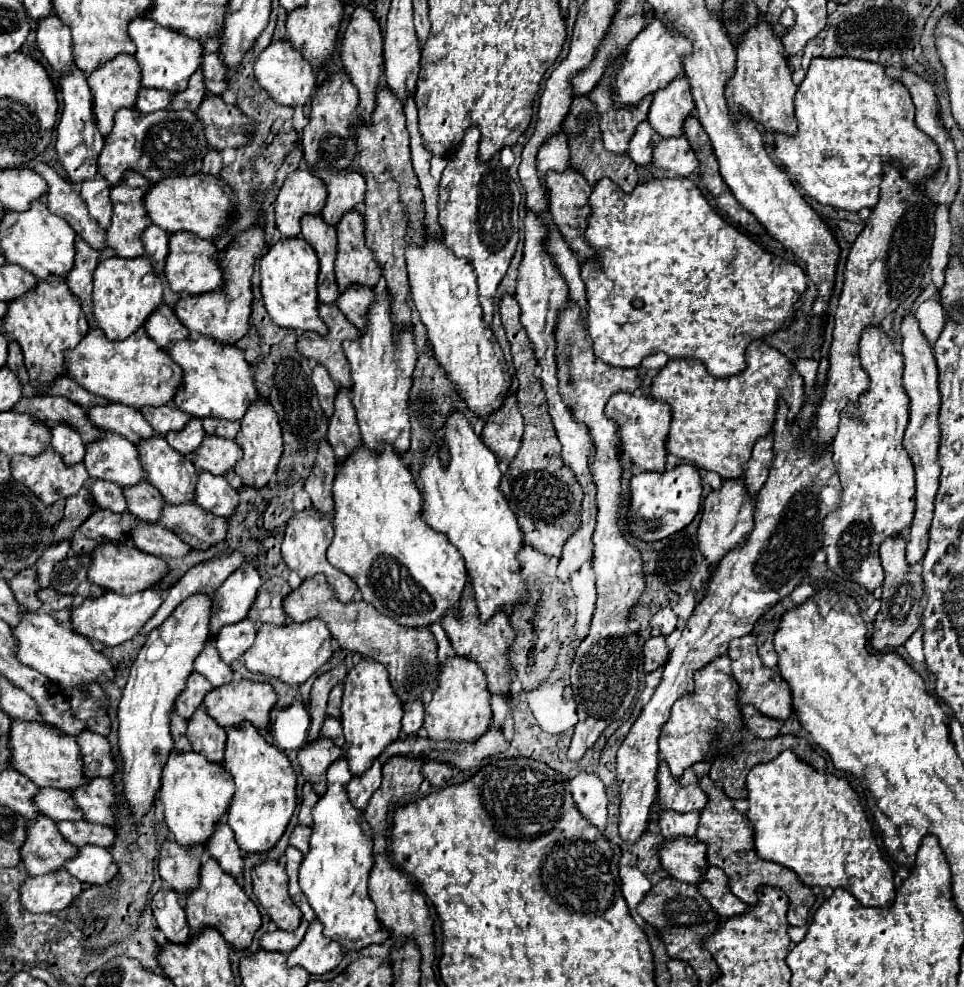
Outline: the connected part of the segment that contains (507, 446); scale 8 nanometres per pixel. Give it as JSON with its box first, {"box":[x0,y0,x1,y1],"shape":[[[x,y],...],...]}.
{"box":[482,395,524,463],"shape":[[[512,395],[506,399],[500,411],[496,411],[484,425],[482,441],[490,451],[498,455],[500,461],[510,463],[520,447],[522,431],[524,431],[522,415],[518,411],[516,397]]]}

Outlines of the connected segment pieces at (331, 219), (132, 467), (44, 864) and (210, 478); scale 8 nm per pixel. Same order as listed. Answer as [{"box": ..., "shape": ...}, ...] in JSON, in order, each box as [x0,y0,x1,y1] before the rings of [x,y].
[{"box":[316,169,366,225],"shape":[[[324,169],[316,171],[316,175],[326,183],[328,189],[328,199],[322,209],[322,217],[326,219],[326,223],[336,225],[336,221],[340,219],[340,215],[344,215],[344,211],[354,209],[358,203],[364,201],[366,181],[356,171]]]},{"box":[84,431,144,487],"shape":[[[102,431],[98,439],[94,439],[92,443],[86,445],[84,463],[86,463],[86,469],[88,469],[92,479],[106,479],[106,481],[112,481],[120,487],[130,487],[136,481],[144,479],[144,471],[142,471],[140,461],[138,461],[136,445],[114,431]]]},{"box":[20,815,74,875],"shape":[[[38,815],[26,821],[26,839],[20,847],[20,865],[28,875],[44,875],[48,871],[58,871],[64,859],[74,853],[72,843],[64,843],[64,837],[56,831],[56,823],[46,815]]]},{"box":[194,471,238,517],"shape":[[[200,471],[194,487],[194,501],[220,517],[230,517],[238,505],[238,495],[222,475]]]}]

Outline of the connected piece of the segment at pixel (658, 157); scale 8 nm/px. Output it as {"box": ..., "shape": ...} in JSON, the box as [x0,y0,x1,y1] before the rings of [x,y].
{"box":[652,137,698,177],"shape":[[[664,137],[656,143],[652,163],[656,167],[676,171],[678,175],[686,177],[698,169],[698,159],[688,145],[686,137]]]}

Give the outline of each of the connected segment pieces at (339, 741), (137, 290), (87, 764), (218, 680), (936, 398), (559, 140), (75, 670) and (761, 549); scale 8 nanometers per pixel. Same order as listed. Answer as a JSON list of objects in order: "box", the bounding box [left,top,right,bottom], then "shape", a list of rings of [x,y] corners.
[{"box":[320,717,344,747],"shape":[[[326,717],[326,719],[324,719],[324,725],[322,725],[320,735],[322,735],[322,737],[332,739],[338,747],[344,747],[344,735],[342,735],[342,725],[340,725],[340,719]]]},{"box":[94,257,162,339],"shape":[[[110,257],[100,261],[94,271],[94,319],[98,329],[104,331],[108,339],[126,339],[142,327],[142,321],[162,303],[162,279],[152,270],[148,257]]]},{"box":[76,731,114,777],"shape":[[[82,731],[76,735],[76,743],[80,747],[82,755],[82,769],[84,775],[90,777],[110,777],[114,773],[114,761],[110,755],[110,743],[106,737],[92,733],[92,731]]]},{"box":[194,643,232,687],"shape":[[[208,643],[194,661],[194,671],[204,675],[214,687],[220,687],[224,683],[232,681],[232,669],[216,655],[216,647]]]},{"box":[900,311,940,565],"shape":[[[908,311],[902,317],[900,335],[902,335],[902,355],[904,355],[904,389],[910,397],[910,421],[908,421],[902,445],[916,471],[916,513],[908,531],[906,559],[910,565],[916,565],[924,557],[926,547],[928,547],[928,529],[932,523],[934,495],[938,491],[940,467],[936,467],[936,443],[940,439],[940,433],[936,425],[936,415],[940,407],[940,393],[938,393],[938,371],[936,371],[936,361],[932,357],[932,347],[928,345],[928,339],[920,331],[920,325],[914,313]]]},{"box":[538,131,568,183],"shape":[[[560,131],[552,141],[544,143],[544,147],[538,151],[538,175],[544,183],[546,171],[564,171],[568,167],[568,145],[564,139],[564,133]]]},{"box":[12,609,114,689],"shape":[[[22,609],[20,623],[16,627],[12,627],[12,635],[16,639],[18,661],[22,661],[24,665],[46,675],[50,681],[54,681],[56,685],[60,685],[64,689],[80,685],[80,683],[98,681],[102,677],[106,677],[106,679],[114,677],[114,669],[112,669],[110,661],[104,655],[100,655],[84,635],[78,635],[78,633],[62,627],[48,613]]]},{"box":[616,397,842,845],"shape":[[[780,397],[778,411],[776,411],[776,421],[774,421],[774,453],[776,453],[776,459],[774,459],[774,463],[770,467],[770,475],[768,475],[764,487],[756,495],[754,529],[746,535],[742,545],[736,545],[734,549],[728,551],[728,555],[724,555],[724,559],[716,565],[716,569],[710,567],[712,583],[710,583],[710,577],[708,577],[702,583],[700,589],[694,589],[694,599],[696,599],[698,607],[690,615],[690,619],[688,619],[688,623],[686,623],[686,627],[682,631],[682,637],[678,639],[676,647],[672,649],[672,653],[668,657],[668,663],[664,665],[664,675],[662,675],[662,681],[660,681],[658,689],[654,691],[650,703],[642,709],[640,717],[636,719],[636,723],[632,725],[630,733],[626,735],[622,747],[618,749],[618,761],[616,761],[616,777],[618,777],[618,783],[620,783],[620,823],[618,823],[618,831],[620,831],[620,837],[624,839],[624,843],[628,843],[628,845],[638,843],[642,833],[648,827],[650,807],[652,807],[654,797],[656,797],[658,733],[660,733],[662,723],[668,721],[668,715],[670,715],[670,709],[672,709],[674,701],[680,695],[692,693],[692,673],[696,669],[708,665],[714,657],[724,655],[728,651],[728,645],[730,645],[732,639],[748,635],[760,615],[764,615],[770,607],[774,607],[780,599],[784,599],[786,595],[790,595],[794,591],[794,587],[804,579],[810,559],[822,547],[822,535],[824,535],[822,521],[824,521],[824,517],[830,511],[834,511],[836,505],[840,503],[842,485],[840,485],[840,477],[838,477],[834,461],[832,461],[830,445],[822,443],[820,445],[822,455],[816,453],[818,451],[818,441],[812,437],[812,435],[816,435],[814,421],[810,421],[808,429],[800,429],[800,427],[796,427],[796,423],[800,419],[790,423],[786,415],[788,415],[788,405]]]}]

